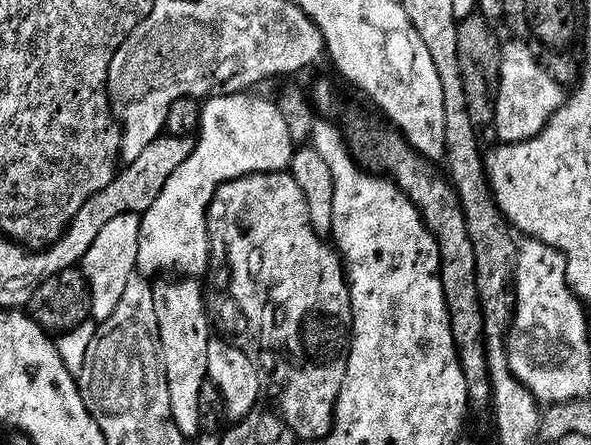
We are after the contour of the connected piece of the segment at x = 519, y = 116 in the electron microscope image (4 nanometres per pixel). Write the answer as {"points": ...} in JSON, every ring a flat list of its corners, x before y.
{"points":[[509,40,501,48,501,79,497,88,492,125,502,143,526,142,534,138,567,97,566,91,549,77,544,65,533,55,534,47,525,40]]}

